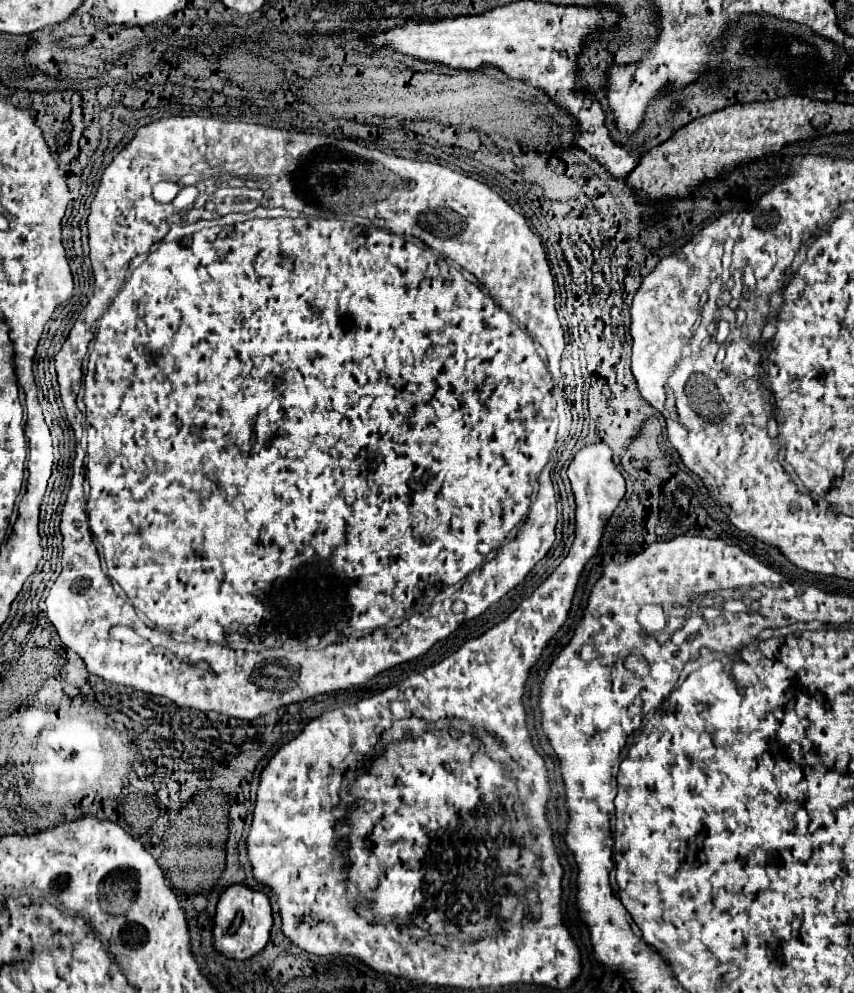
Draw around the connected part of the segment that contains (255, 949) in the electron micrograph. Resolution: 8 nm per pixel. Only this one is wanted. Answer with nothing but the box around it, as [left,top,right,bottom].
[212,884,272,960]

